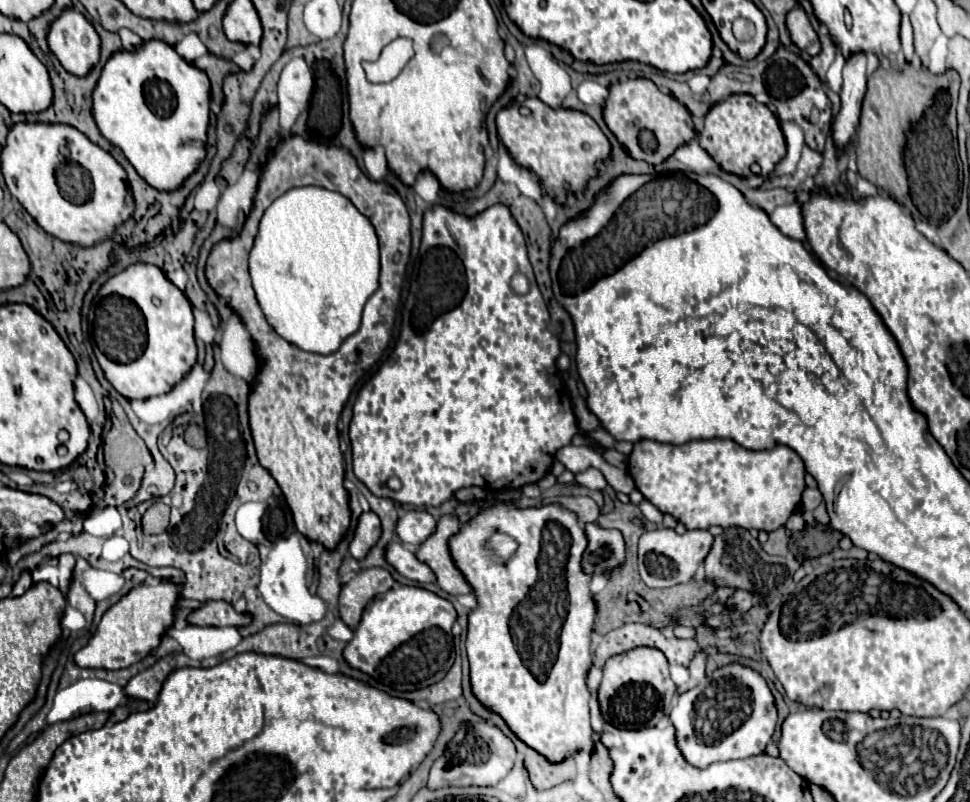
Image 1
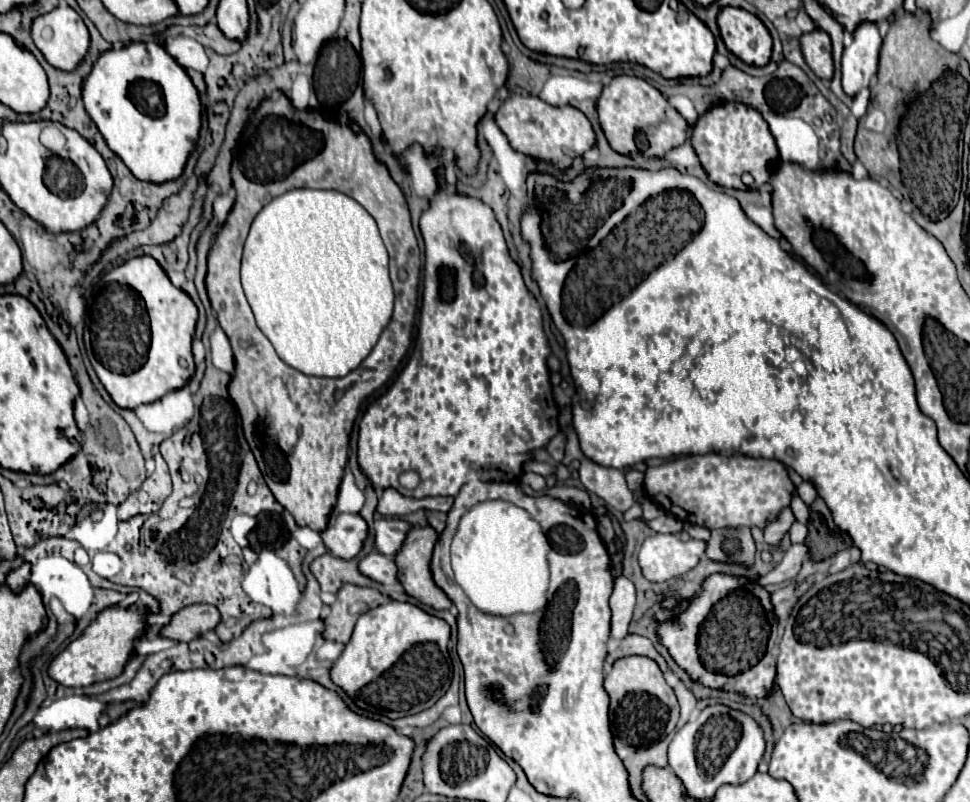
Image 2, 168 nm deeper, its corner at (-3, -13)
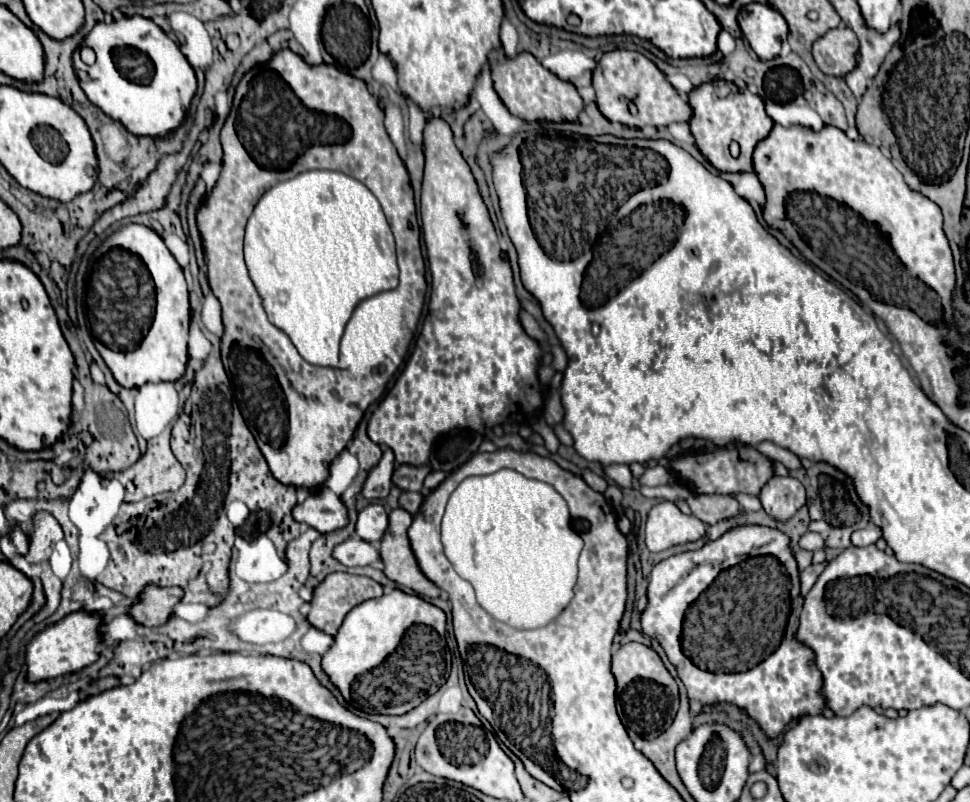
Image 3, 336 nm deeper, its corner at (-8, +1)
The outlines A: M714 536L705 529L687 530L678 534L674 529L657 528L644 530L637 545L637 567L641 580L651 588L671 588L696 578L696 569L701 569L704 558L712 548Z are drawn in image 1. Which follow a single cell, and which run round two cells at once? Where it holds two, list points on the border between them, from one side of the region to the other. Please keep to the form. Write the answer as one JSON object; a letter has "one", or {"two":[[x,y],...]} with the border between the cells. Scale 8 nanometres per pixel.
{"A":"one"}

